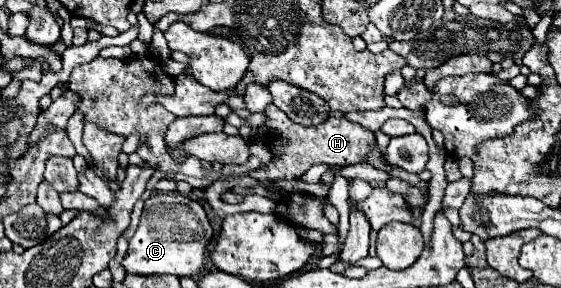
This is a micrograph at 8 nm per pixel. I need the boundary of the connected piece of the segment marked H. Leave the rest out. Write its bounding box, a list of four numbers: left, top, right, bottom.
[247,104,377,182]

